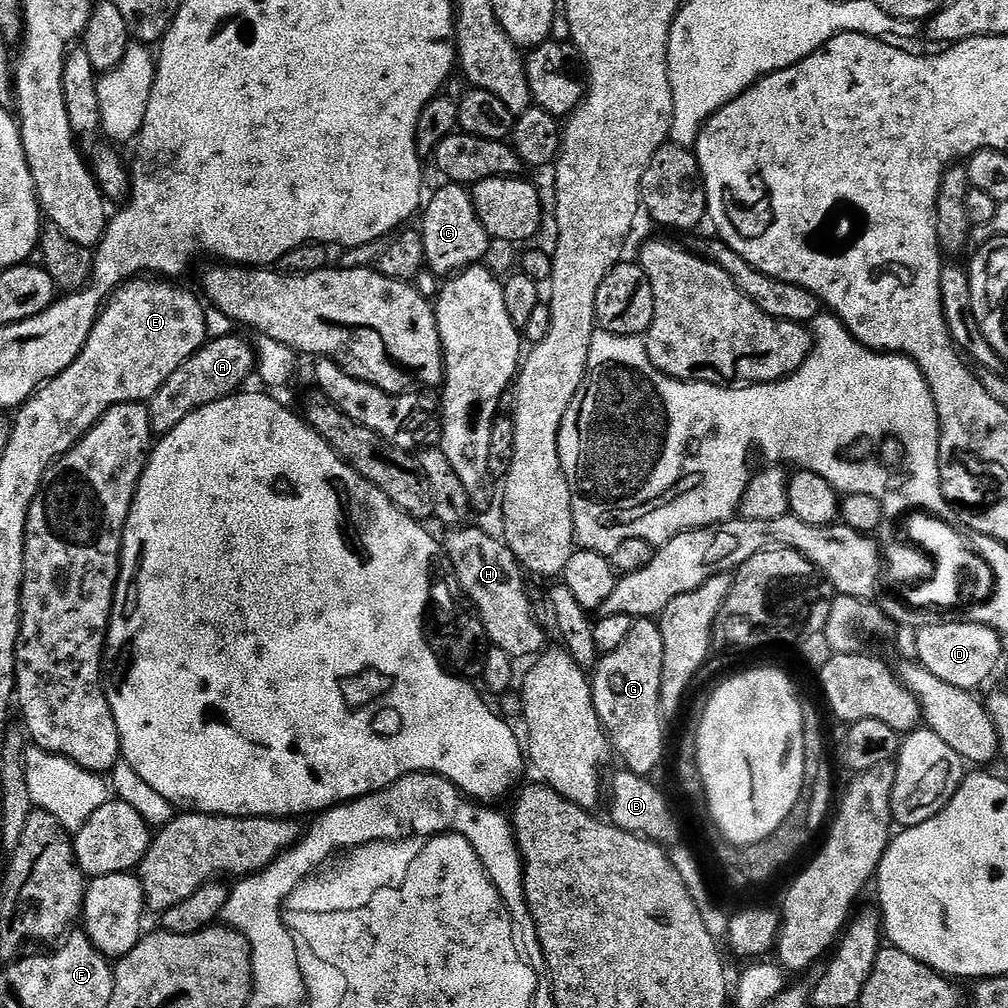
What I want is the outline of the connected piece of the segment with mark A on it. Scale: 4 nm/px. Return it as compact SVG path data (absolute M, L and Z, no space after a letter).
M220 336L209 339L147 401L150 414L150 426L157 437L170 434L178 422L182 422L198 408L225 400L227 396L239 393L245 387L248 375L253 375L256 366L256 350L251 343L247 344L240 336Z

